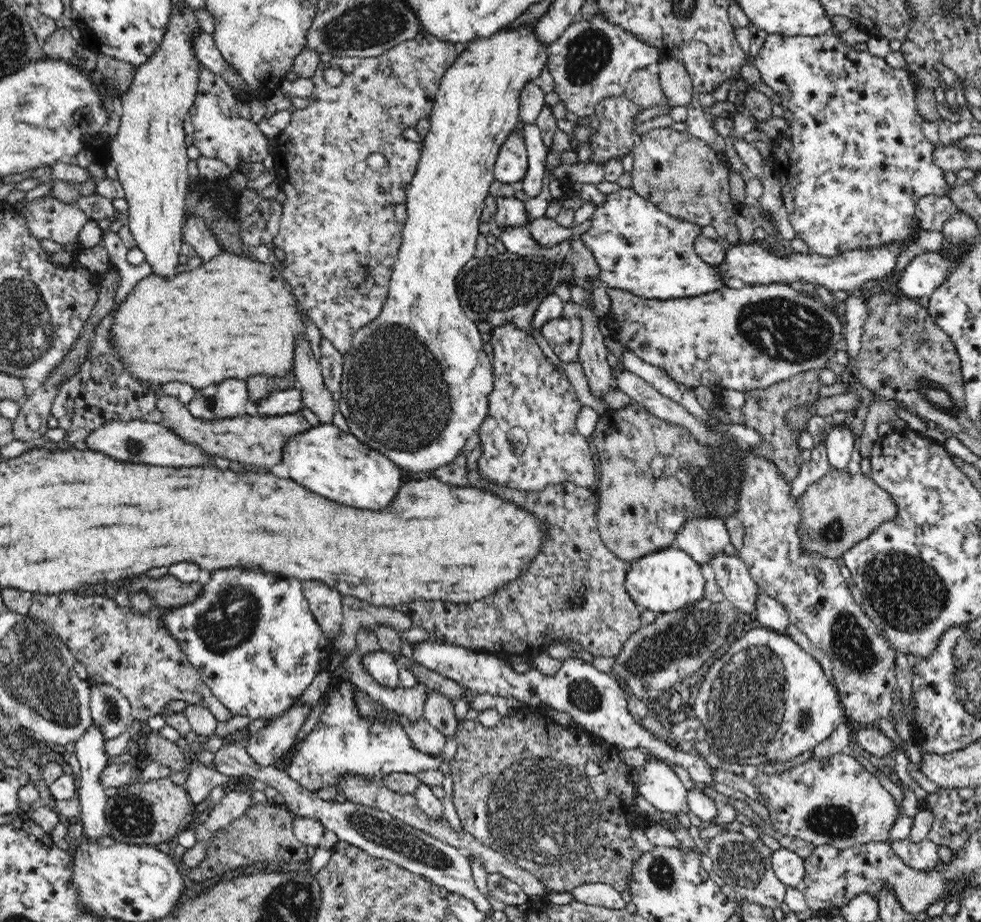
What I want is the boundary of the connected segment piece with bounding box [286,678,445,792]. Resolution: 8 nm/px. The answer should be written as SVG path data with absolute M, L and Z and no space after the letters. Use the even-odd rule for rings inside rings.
M346 678L345 680L342 680L342 682L338 685L335 684L331 686L331 689L327 691L325 696L327 696L328 704L326 705L326 708L324 708L324 711L322 712L318 723L314 727L314 729L307 735L305 740L302 741L302 743L299 744L298 748L294 750L294 756L292 756L292 763L288 768L286 769L286 772L290 775L290 778L292 780L295 780L298 782L298 784L301 784L304 788L307 788L307 790L310 790L312 792L318 790L319 788L334 788L336 786L336 778L338 776L342 776L344 774L357 774L360 776L365 776L366 778L384 778L387 774L392 774L392 772L410 772L410 774L418 774L419 772L424 772L427 770L442 770L442 765L445 762L445 757L442 755L442 752L438 752L438 754L426 754L425 752L422 752L421 750L418 750L411 742L410 739L408 739L408 735L404 731L402 731L402 727L400 727L400 723L396 723L396 721L392 721L392 719L388 719L385 723L382 721L381 723L378 723L378 721L368 721L356 711L356 707L354 707L354 687L350 685L352 682Z

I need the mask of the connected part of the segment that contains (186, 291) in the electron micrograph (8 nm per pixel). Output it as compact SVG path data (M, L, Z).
M225 248L212 260L171 279L154 273L144 277L118 308L112 338L118 342L125 370L134 379L152 384L183 382L201 389L231 378L247 381L258 375L283 377L293 368L296 336L306 334L306 324L296 306L298 300L292 288L270 262L236 255Z

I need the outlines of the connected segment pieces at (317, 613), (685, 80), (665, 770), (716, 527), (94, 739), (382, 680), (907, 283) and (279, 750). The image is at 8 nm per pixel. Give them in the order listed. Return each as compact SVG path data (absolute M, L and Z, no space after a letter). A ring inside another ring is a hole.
M304 580L301 582L304 597L308 599L309 607L313 612L316 622L320 625L322 632L333 640L339 633L340 626L343 622L342 599L344 596L336 589L332 589L326 583L320 580Z
M662 59L655 69L669 107L687 106L696 92L693 89L693 81L683 64L676 60Z
M664 761L646 762L637 780L638 792L660 813L677 815L689 811L688 791L672 766Z
M696 518L690 520L683 525L683 528L680 528L675 539L675 547L686 552L692 560L700 565L700 568L709 565L716 556L720 556L727 544L731 544L731 541L726 524L724 520L717 520L716 518Z
M92 725L79 741L75 742L75 755L80 764L81 776L77 783L76 795L79 796L81 812L78 819L82 825L83 836L86 841L97 841L105 836L105 810L109 797L106 795L106 788L100 780L102 771L109 764L110 760L104 750L104 735L98 727Z
M384 650L362 654L361 665L366 674L374 678L378 684L388 688L399 686L399 669L396 659Z
M938 251L924 252L904 268L896 280L895 290L910 299L932 296L934 289L946 278L951 264Z
M294 705L269 725L262 727L262 730L250 735L248 740L244 742L244 747L248 755L254 759L254 763L264 767L277 766L278 762L288 752L287 750L292 748L292 744L294 744L294 740L298 736L298 730L302 728L308 712L310 712L308 705Z

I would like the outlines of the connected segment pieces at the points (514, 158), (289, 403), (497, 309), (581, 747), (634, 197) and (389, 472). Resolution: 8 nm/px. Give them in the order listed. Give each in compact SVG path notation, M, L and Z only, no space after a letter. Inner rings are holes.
M512 130L504 140L495 162L494 179L504 183L518 183L528 171L528 153L519 130Z
M274 388L268 392L266 398L260 398L260 402L254 402L249 409L250 415L282 416L299 412L302 404L302 393L296 389Z
M506 251L491 257L485 255L469 260L457 276L457 291L461 307L473 323L489 322L494 328L512 323L518 329L534 334L533 320L537 308L549 295L554 294L560 283L573 284L571 262L554 262L545 256L520 256Z
M522 706L514 714L503 716L500 724L492 728L485 727L472 715L460 722L455 732L458 746L455 761L450 766L450 774L453 782L452 802L461 820L461 825L476 840L493 848L496 852L500 852L510 862L537 876L545 884L548 892L568 892L578 884L604 883L614 887L621 894L626 889L628 872L632 870L632 866L636 864L640 854L638 847L632 841L632 828L640 828L641 826L644 829L648 822L646 819L642 819L636 811L634 799L637 796L634 794L632 780L628 780L632 768L626 766L624 760L620 760L618 755L620 750L616 745L609 746L598 742L579 727L561 727L545 713L546 709L531 709ZM592 760L600 766L600 772L596 772L596 776L588 776L588 764L592 764Z
M634 189L607 194L605 204L595 208L591 219L591 228L580 239L592 251L600 267L599 279L608 287L623 288L642 298L670 300L700 296L725 286L716 269L696 254L694 242L701 227L658 210Z
M332 423L321 424L293 436L284 445L281 460L290 470L289 478L295 480L300 486L340 504L357 509L368 508L371 512L382 512L389 504L392 504L392 501L398 496L400 487L404 484L400 473L401 468L394 461L360 442L352 433L340 431Z

